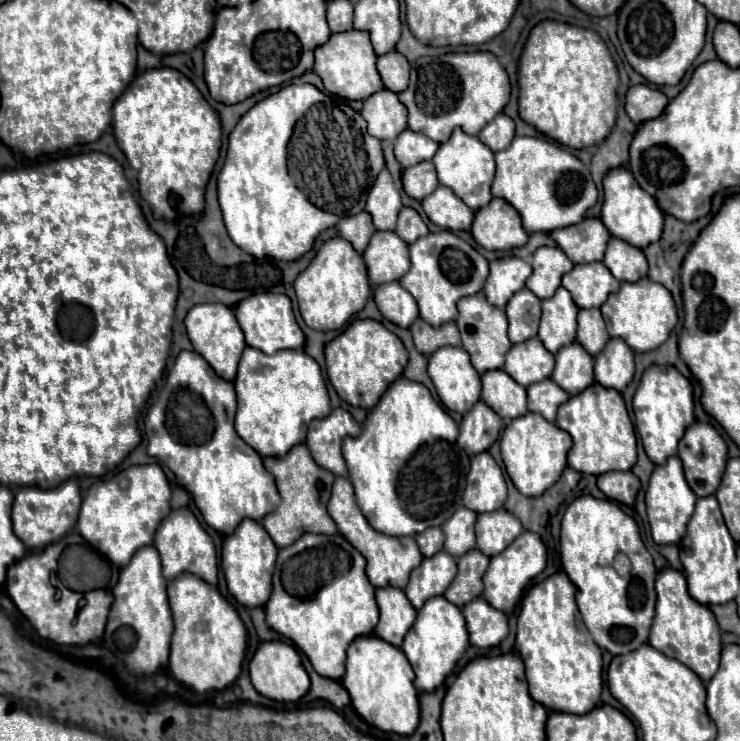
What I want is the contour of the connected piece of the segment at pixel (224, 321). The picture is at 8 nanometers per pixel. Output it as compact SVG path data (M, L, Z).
M196 304L188 310L184 324L194 350L208 360L218 376L222 376L224 380L234 380L246 342L242 328L238 328L238 320L234 320L232 308L226 308L226 304Z

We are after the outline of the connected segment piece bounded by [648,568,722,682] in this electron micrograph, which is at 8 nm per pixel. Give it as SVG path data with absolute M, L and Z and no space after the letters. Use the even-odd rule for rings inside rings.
M664 568L660 570L658 578L656 578L656 594L658 594L658 602L656 602L656 616L652 622L652 632L650 632L650 644L686 664L690 670L694 670L704 682L708 682L714 672L718 670L718 662L720 662L720 650L722 650L722 640L720 640L720 626L712 614L712 610L704 604L698 604L686 588L686 576L674 568Z

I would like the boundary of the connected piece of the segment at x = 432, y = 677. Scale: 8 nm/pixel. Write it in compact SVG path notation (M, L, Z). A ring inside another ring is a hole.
M444 596L430 598L418 610L418 620L414 622L414 628L410 628L402 644L402 650L408 656L416 674L414 686L426 692L436 690L452 672L452 668L456 666L458 658L464 654L466 648L468 648L468 632L466 632L466 620L462 620L460 608L450 604Z

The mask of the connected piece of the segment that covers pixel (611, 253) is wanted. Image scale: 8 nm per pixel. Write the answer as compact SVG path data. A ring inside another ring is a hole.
M610 238L610 244L606 248L606 256L602 262L620 282L636 282L644 278L648 272L644 252L618 238Z

